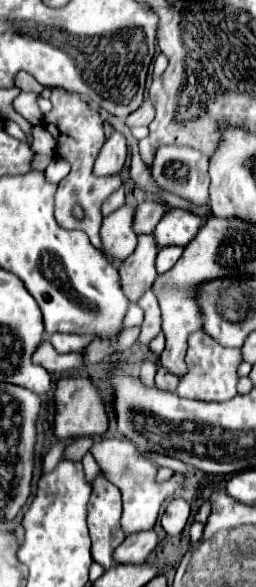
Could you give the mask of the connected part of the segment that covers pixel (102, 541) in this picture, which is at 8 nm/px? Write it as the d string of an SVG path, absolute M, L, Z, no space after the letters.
M101 472L93 480L93 494L89 500L89 534L91 534L91 554L105 570L115 564L113 552L125 540L121 530L121 494L115 484L107 480Z

